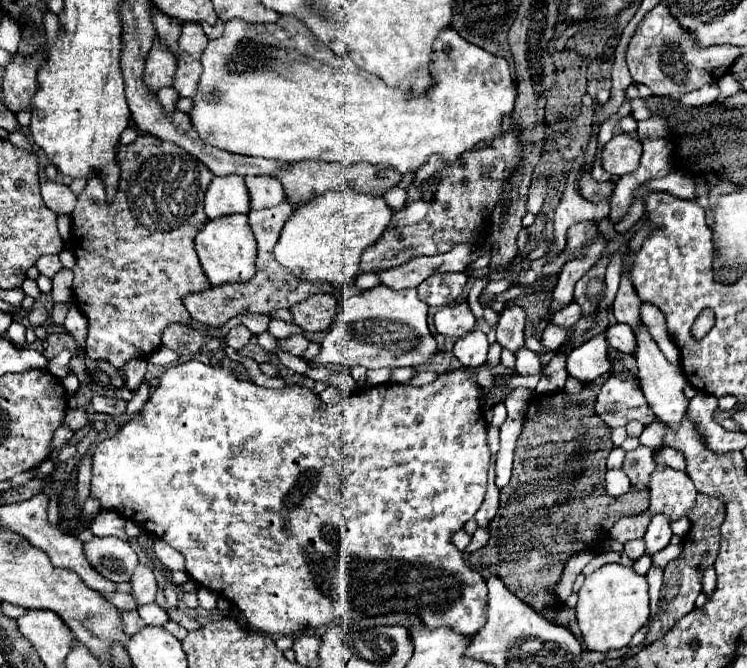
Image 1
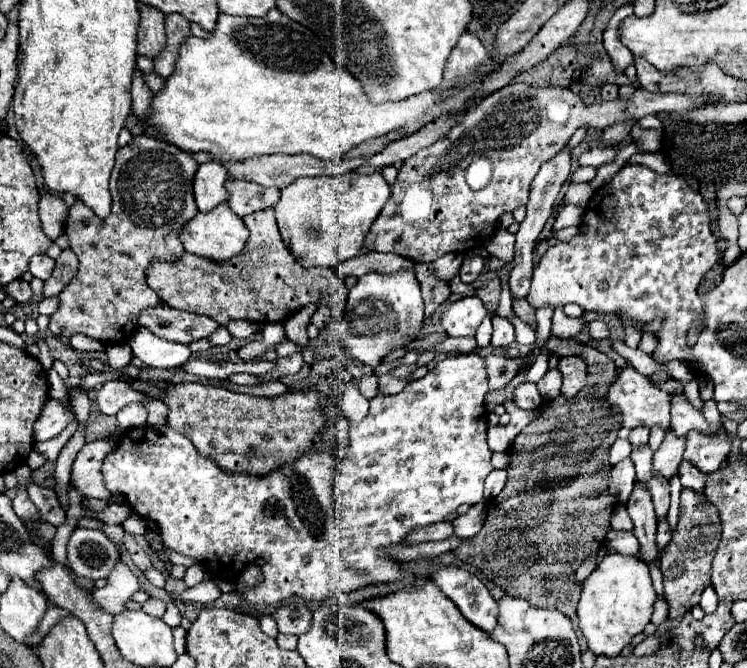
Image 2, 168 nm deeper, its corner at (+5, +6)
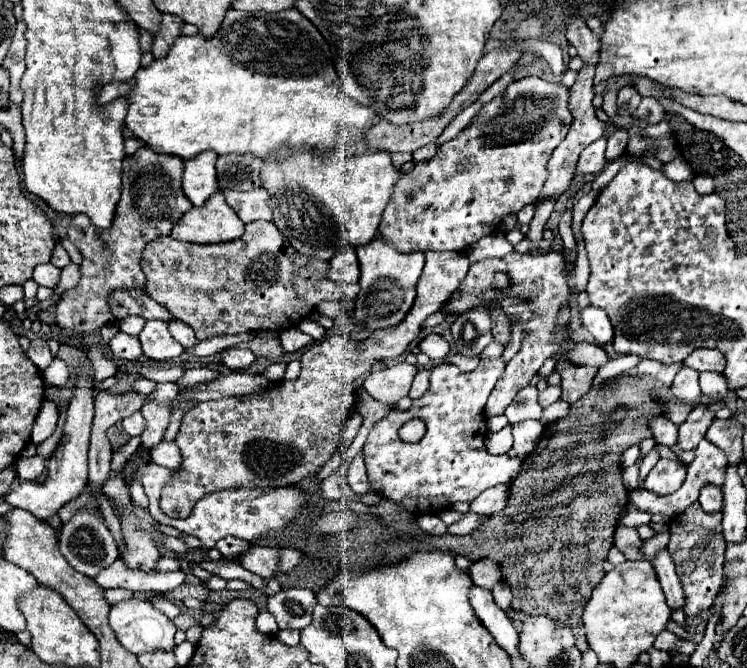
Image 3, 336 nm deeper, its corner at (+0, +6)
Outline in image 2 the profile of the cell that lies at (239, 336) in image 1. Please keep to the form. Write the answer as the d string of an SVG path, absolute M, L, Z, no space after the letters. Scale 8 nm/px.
M220 326L220 328L216 328L216 330L208 336L208 340L210 340L212 346L226 346L226 344L232 340L232 336L230 336L230 332L228 332L224 326Z

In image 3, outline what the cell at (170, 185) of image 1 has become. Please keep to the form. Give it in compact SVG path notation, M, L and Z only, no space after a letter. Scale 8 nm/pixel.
M141 146L135 154L123 160L123 184L121 200L111 228L99 230L83 214L75 214L67 236L83 254L81 262L81 282L77 288L65 292L57 302L55 324L61 330L71 332L99 332L107 322L115 322L109 308L109 296L113 290L143 290L147 286L145 274L139 268L143 248L159 238L171 234L171 228L179 222L191 202L183 196L183 162L179 156L163 156L163 152L151 152L151 148Z

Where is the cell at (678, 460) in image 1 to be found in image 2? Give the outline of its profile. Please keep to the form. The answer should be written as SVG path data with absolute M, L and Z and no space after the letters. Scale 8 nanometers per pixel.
M682 462L680 464L680 482L682 482L682 486L684 488L690 488L690 490L694 490L694 492L704 492L704 486L706 486L706 476L696 468L696 466L692 466L692 464L686 464L686 462Z

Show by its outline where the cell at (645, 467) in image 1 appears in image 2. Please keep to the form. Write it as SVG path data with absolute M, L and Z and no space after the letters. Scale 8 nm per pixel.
M636 484L632 490L632 500L628 502L630 518L634 520L634 536L640 542L640 558L644 562L654 562L660 556L660 550L656 546L656 514L650 500L650 494L646 494L646 488L642 484Z

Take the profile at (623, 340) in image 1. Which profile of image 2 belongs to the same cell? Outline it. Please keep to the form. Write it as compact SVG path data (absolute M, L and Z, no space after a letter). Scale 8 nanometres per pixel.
M602 320L588 322L588 332L590 332L590 336L594 340L602 340L602 338L608 338L610 336L610 330L608 330L608 326Z

